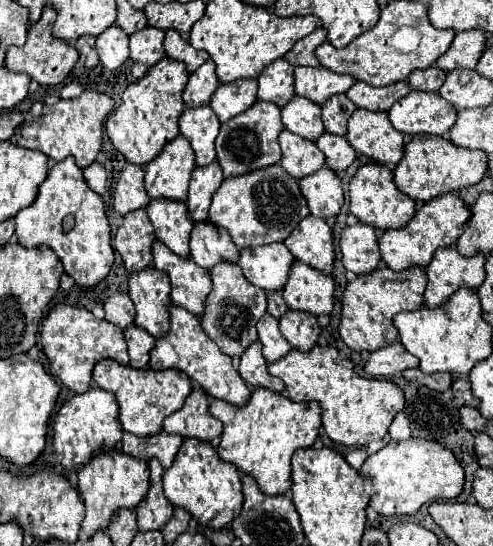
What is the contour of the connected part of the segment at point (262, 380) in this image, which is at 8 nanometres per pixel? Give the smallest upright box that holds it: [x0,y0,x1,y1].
[238,341,284,391]

